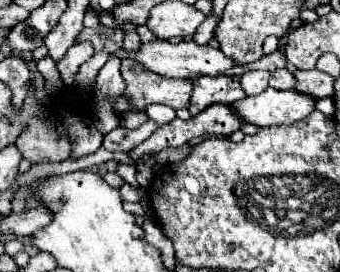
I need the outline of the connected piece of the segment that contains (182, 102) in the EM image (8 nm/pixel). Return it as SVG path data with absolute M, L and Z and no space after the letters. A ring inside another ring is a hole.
M121 60L121 74L127 84L125 96L131 98L131 104L139 110L145 110L149 104L165 104L173 110L187 108L193 80L171 80L159 74L151 74L143 70L139 62L123 62Z

